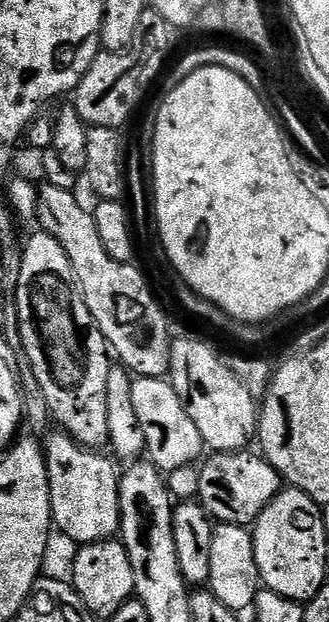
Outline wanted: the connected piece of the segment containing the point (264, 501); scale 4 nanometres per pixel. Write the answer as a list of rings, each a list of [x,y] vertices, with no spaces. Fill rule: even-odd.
[[[251,450],[208,455],[202,461],[199,473],[201,490],[197,497],[198,503],[203,505],[208,516],[220,524],[254,525],[255,519],[263,513],[265,506],[269,506],[269,502],[273,502],[276,494],[285,487],[279,471],[268,460],[264,460],[262,455],[255,453],[254,456]]]

